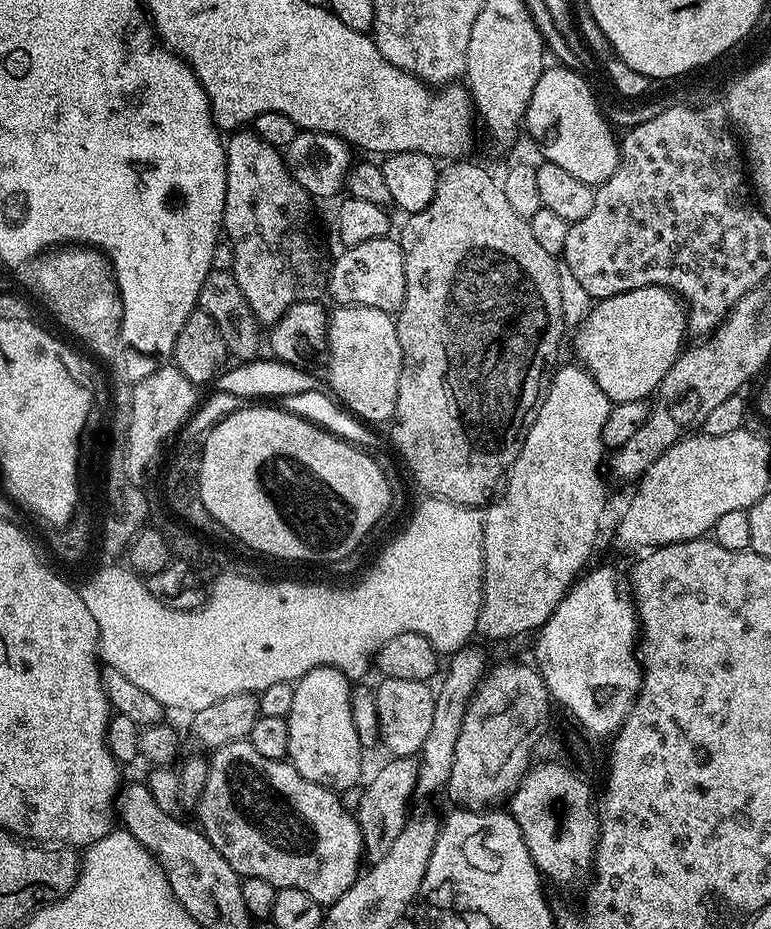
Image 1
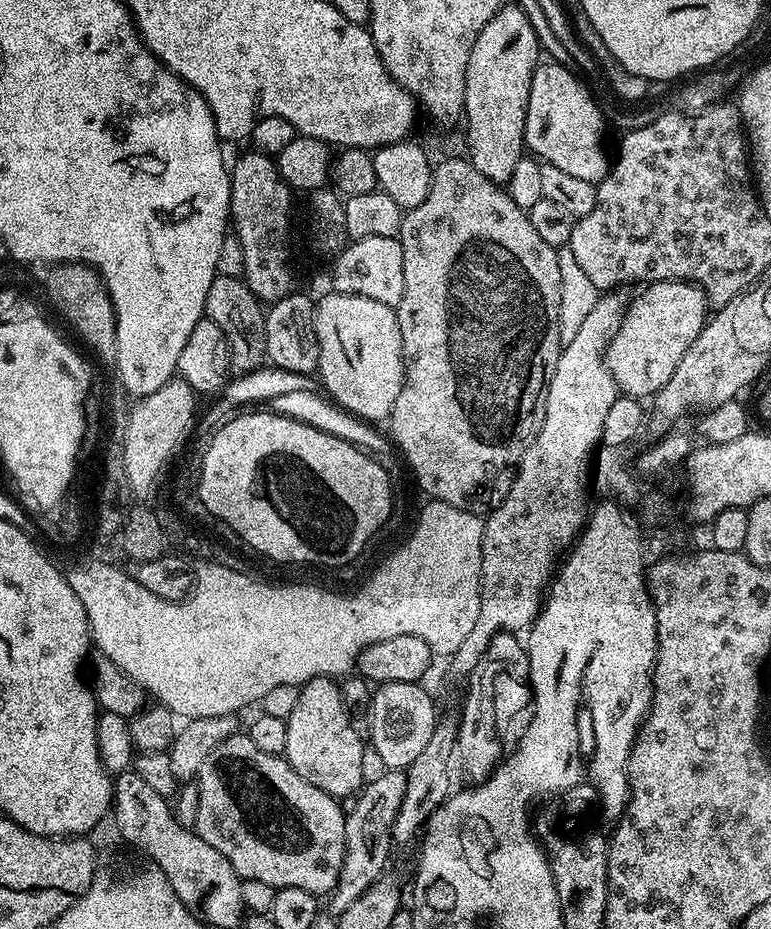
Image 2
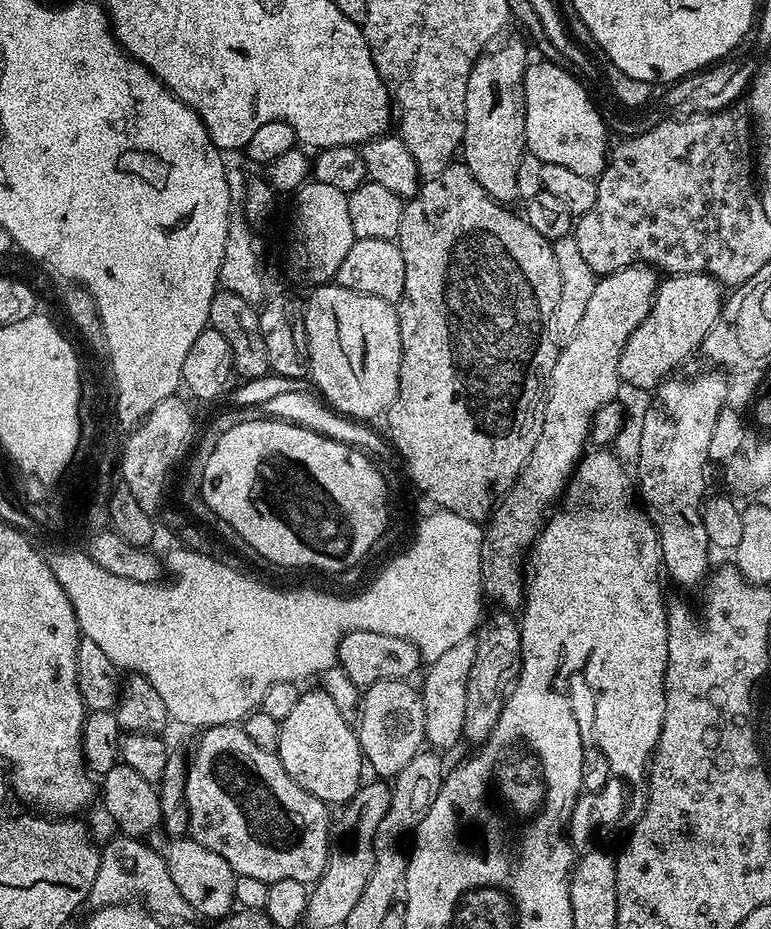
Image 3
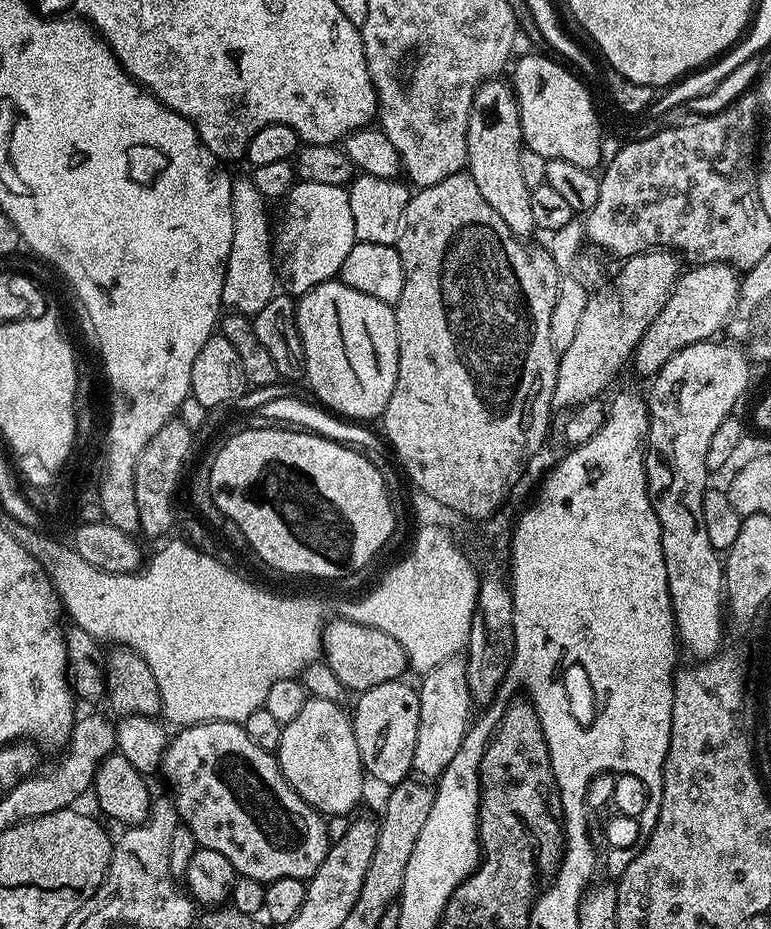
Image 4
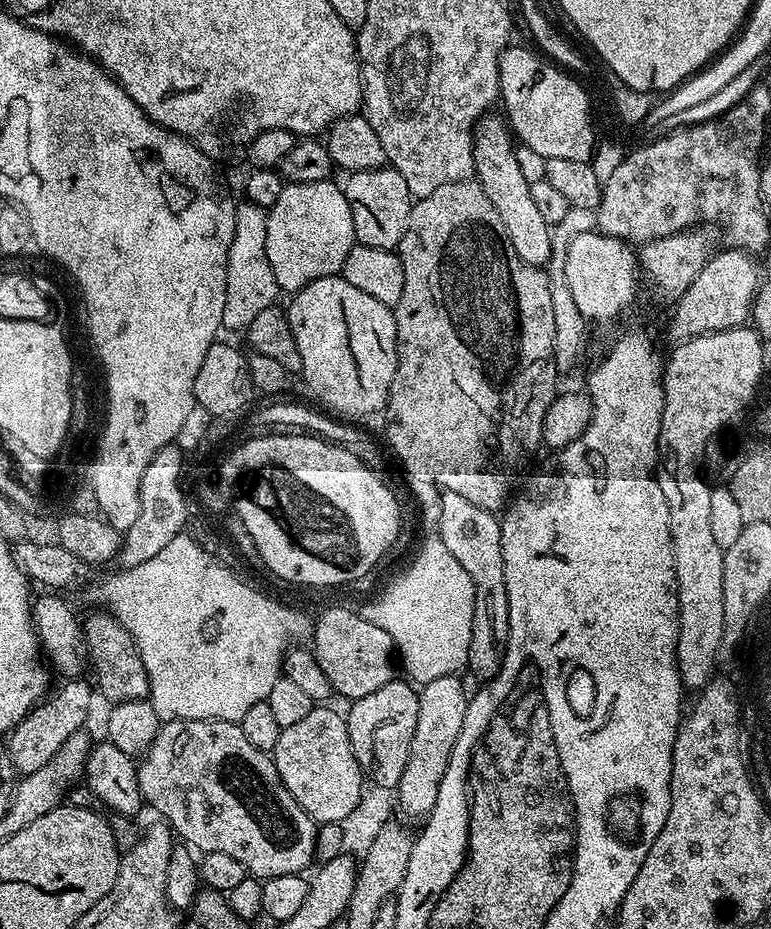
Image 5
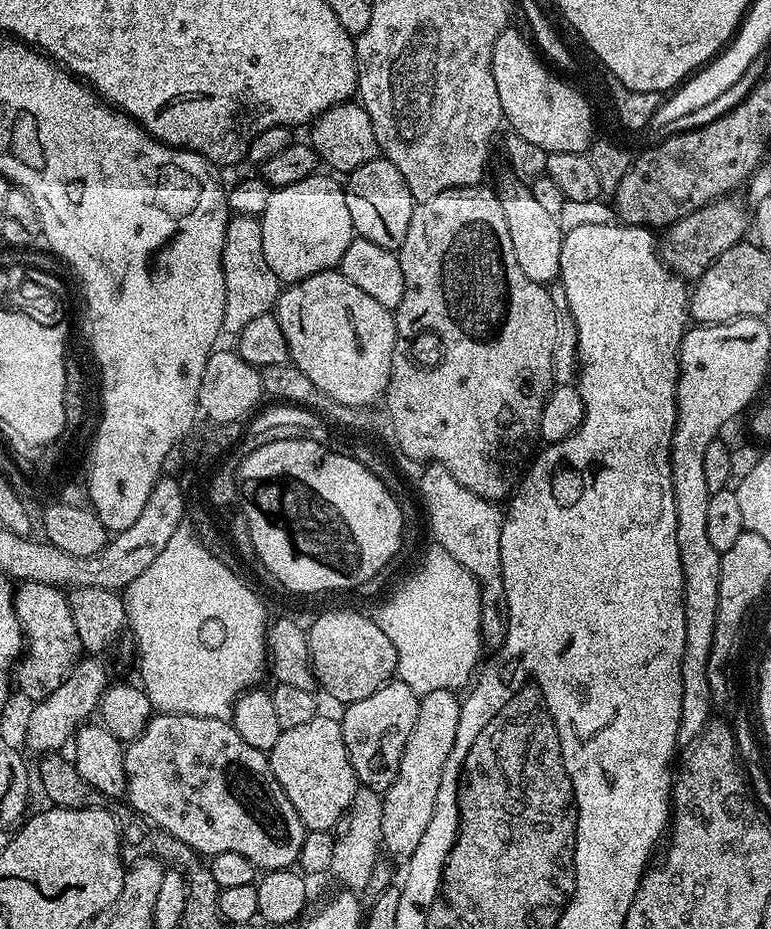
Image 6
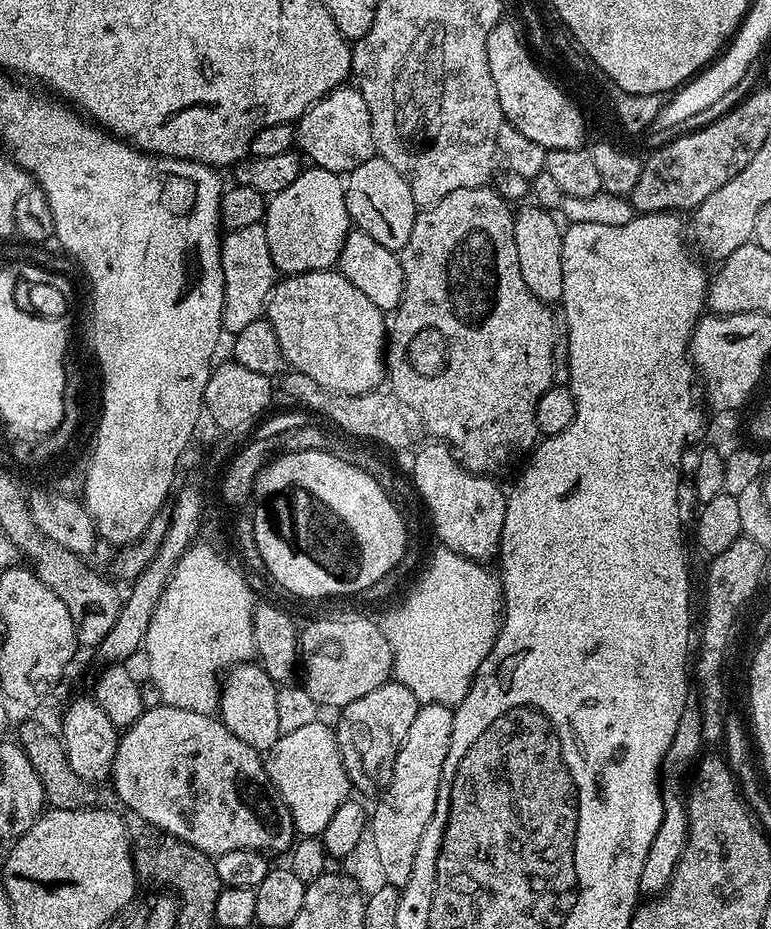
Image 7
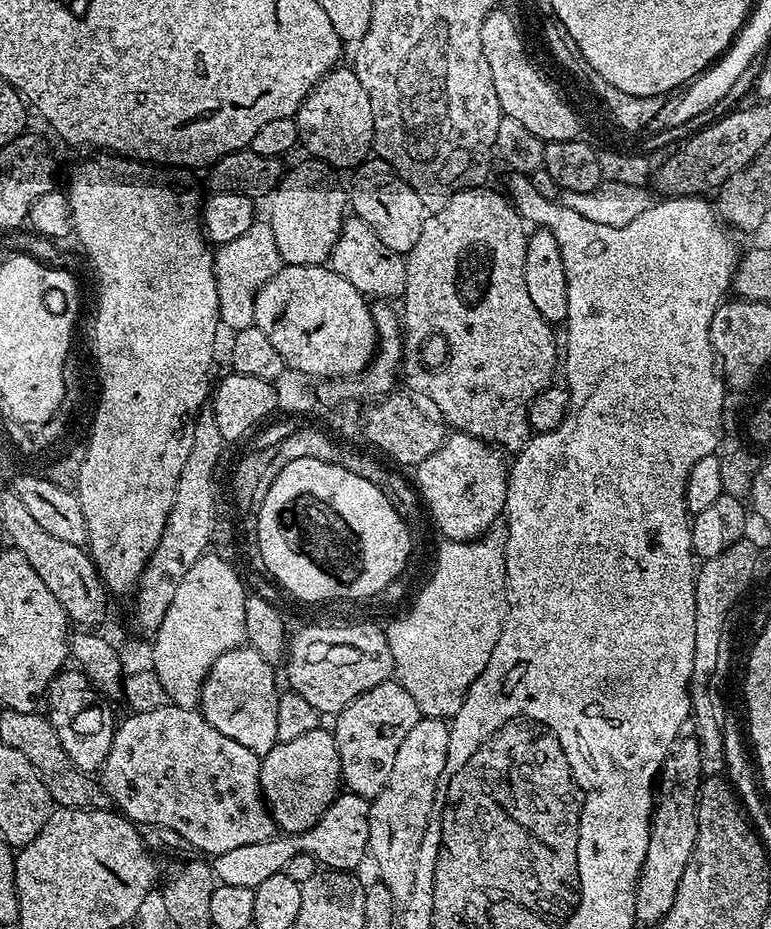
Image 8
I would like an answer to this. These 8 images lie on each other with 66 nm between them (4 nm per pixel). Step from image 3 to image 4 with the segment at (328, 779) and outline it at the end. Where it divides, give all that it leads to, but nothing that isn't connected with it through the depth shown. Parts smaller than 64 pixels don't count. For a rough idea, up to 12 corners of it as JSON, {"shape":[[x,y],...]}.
{"shape":[[309,698],[280,772],[325,817],[352,814],[364,763],[349,713]]}

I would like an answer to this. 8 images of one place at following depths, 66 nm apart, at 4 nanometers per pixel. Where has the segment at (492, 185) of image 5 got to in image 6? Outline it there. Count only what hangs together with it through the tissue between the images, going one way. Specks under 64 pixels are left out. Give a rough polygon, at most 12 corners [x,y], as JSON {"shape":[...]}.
{"shape":[[521,177],[494,184],[530,282],[560,275],[564,231]]}

